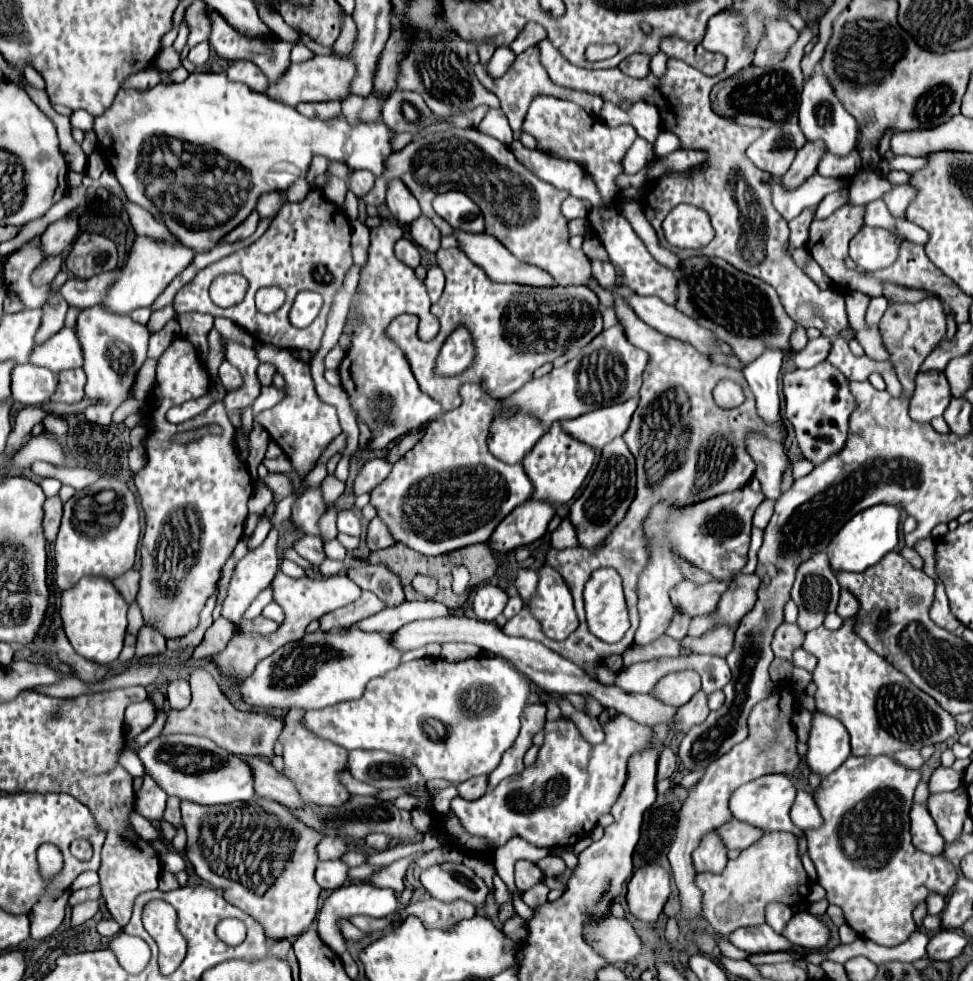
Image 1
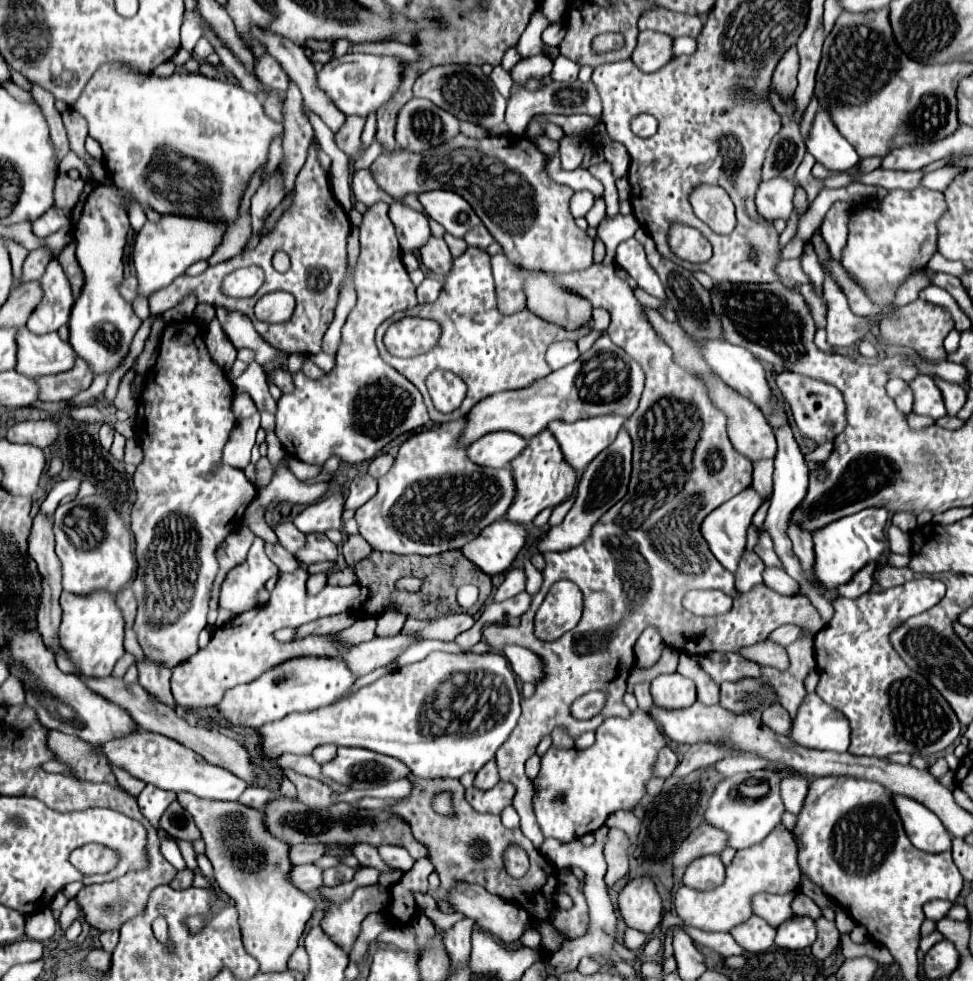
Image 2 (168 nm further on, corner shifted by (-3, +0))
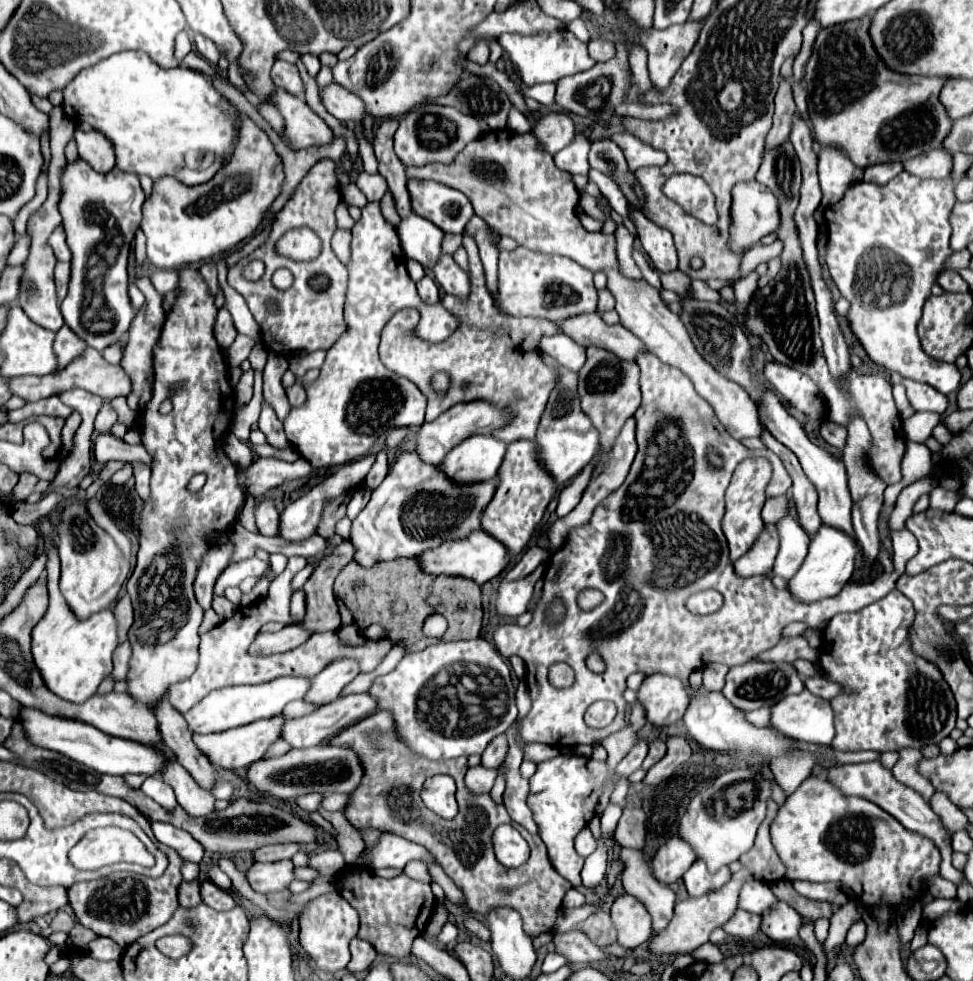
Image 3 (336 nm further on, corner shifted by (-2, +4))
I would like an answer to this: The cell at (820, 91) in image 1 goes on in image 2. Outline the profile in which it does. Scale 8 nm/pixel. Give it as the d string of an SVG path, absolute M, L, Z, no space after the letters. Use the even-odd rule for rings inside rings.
M819 109L819 113L815 115L811 135L807 137L807 151L825 169L837 173L845 173L859 161L859 155L855 153L851 143L837 131L825 109Z

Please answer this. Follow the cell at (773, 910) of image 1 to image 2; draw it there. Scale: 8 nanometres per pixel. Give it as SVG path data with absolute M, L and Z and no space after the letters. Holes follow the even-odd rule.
M759 893L755 895L753 905L753 913L763 917L771 927L779 927L785 919L789 919L791 913L791 901L793 901L795 893L787 893L787 895L771 895L771 893Z

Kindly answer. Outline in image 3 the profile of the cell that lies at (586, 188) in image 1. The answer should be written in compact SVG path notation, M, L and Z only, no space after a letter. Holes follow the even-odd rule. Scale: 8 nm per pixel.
M550 113L550 115L542 117L532 127L532 131L538 137L538 141L544 141L546 151L552 155L556 155L560 149L568 147L576 137L574 123L566 113Z

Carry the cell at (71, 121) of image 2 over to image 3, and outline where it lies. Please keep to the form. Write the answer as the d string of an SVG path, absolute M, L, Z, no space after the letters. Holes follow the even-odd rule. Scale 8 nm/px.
M80 129L74 131L74 141L78 145L78 155L98 173L110 173L114 169L114 151L102 133L90 131L84 133Z

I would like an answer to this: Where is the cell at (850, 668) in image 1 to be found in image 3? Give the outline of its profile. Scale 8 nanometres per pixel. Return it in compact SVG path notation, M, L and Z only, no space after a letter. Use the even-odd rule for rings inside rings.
M892 589L886 597L872 605L854 611L838 613L822 631L822 643L818 647L818 667L834 683L842 685L842 693L830 699L834 709L836 737L832 749L836 751L900 751L906 747L922 749L926 745L938 745L950 735L956 723L956 701L950 687L942 679L942 673L926 659L918 657L910 649L908 629L914 621L912 601Z

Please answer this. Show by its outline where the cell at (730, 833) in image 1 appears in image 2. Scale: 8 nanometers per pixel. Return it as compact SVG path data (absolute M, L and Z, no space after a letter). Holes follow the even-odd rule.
M699 825L697 829L693 829L687 839L683 841L683 845L675 851L673 857L673 867L681 869L687 867L691 861L709 855L709 853L721 853L727 845L727 835L721 833L719 829L713 829L709 825Z

